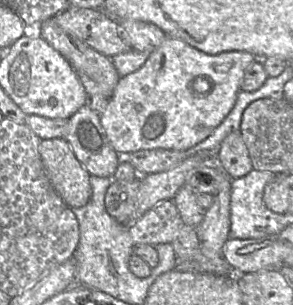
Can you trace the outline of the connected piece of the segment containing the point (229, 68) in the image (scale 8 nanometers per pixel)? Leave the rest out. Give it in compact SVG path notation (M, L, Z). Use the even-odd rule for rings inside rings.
M170 36L136 72L121 77L100 122L118 154L148 149L186 151L206 139L227 117L242 90L244 74L257 59L247 51L206 54Z

